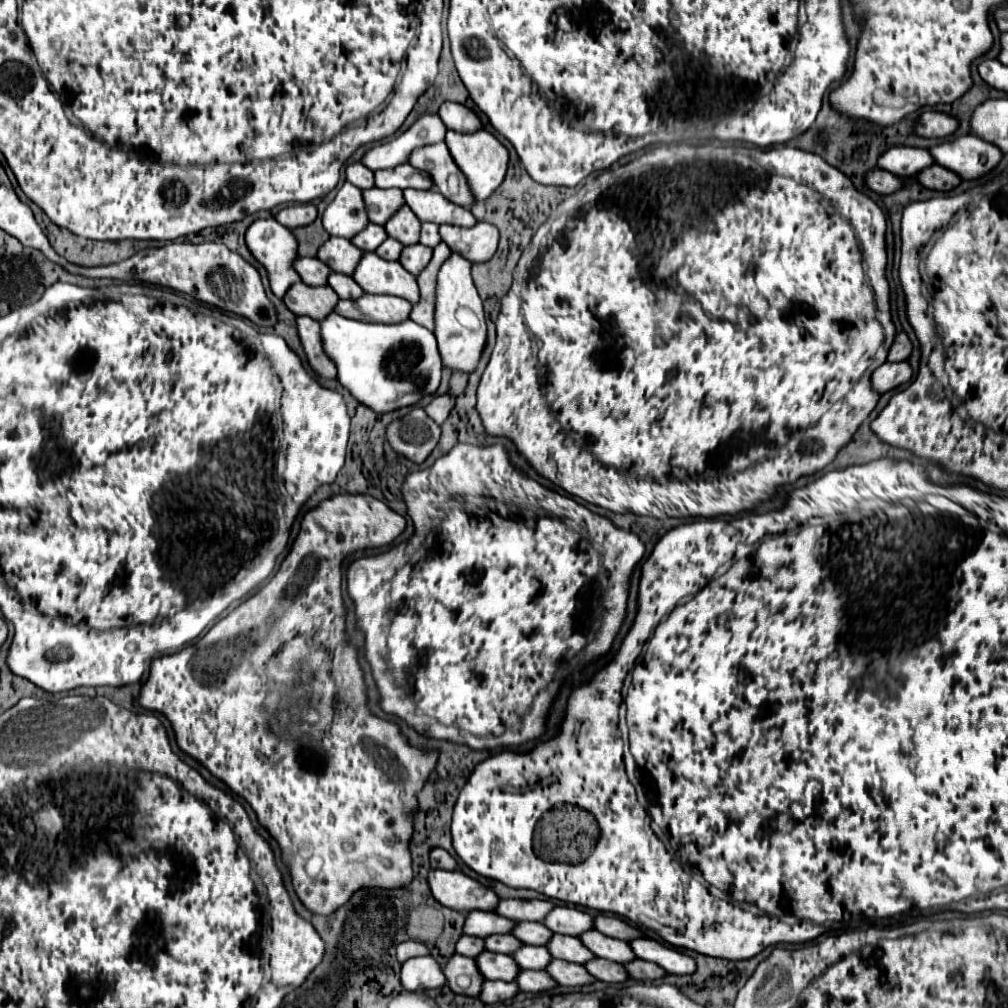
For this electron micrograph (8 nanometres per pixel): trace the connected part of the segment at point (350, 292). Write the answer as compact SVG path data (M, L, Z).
M335 272L329 276L329 286L337 292L337 296L341 300L357 300L357 298L361 298L365 294L363 288L351 276L335 274Z

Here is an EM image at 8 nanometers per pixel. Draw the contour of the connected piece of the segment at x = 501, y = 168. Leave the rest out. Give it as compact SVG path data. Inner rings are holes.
M479 130L473 134L459 134L459 132L447 132L445 144L449 146L449 152L453 156L453 160L457 162L457 166L461 168L461 172L467 176L471 190L475 192L477 200L485 200L493 194L495 188L499 188L499 184L505 178L507 172L507 164L509 164L509 154L507 148L489 132Z

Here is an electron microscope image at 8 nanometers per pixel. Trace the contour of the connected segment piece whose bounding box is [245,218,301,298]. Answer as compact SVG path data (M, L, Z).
M267 218L267 220L255 220L249 228L247 228L247 234L245 234L245 240L247 240L247 248L249 252L253 254L253 258L265 266L267 270L267 276L269 276L269 284L271 284L271 290L275 296L283 298L285 292L289 290L291 284L295 282L301 282L301 276L295 272L293 268L293 262L297 258L297 240L293 236L293 232L285 226L281 226L275 218Z

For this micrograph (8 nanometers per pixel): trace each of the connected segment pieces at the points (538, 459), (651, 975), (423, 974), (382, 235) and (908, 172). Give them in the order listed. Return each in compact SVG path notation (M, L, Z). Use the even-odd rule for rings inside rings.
M715 139L707 146L689 146L689 144L665 144L657 146L655 150L631 160L625 166L613 168L605 174L601 174L599 188L591 190L587 198L581 202L579 208L569 212L555 212L531 238L527 248L521 254L521 260L513 274L513 286L501 300L501 310L497 316L497 344L493 348L491 360L481 376L479 388L477 388L477 412L483 420L485 432L489 436L503 436L513 440L517 452L529 462L529 466L543 478L551 480L557 488L565 490L571 496L583 498L589 504L601 506L611 512L619 514L637 514L637 516L651 516L651 518L715 518L715 516L735 516L743 510L753 510L761 502L767 502L771 496L775 496L777 488L783 484L791 484L801 476L811 476L819 470L823 470L827 464L835 460L841 448L845 448L857 428L867 420L867 416L873 412L873 408L879 402L879 392L875 392L871 386L871 374L886 359L875 359L875 354L881 346L891 346L895 338L895 326L891 320L891 302L889 302L889 282L885 278L885 266L887 266L887 254L885 254L885 232L887 232L887 218L883 210L863 192L859 192L853 182L837 168L829 166L823 158L815 154L795 152L797 148L783 148L764 152L759 147L742 142L727 142ZM531 338L537 344L537 354L531 350Z
M639 958L633 960L633 962L627 962L625 968L627 968L631 978L641 980L641 982L645 982L645 980L659 980L659 978L667 976L667 972L661 966L657 966L653 962L643 962Z
M421 956L403 962L401 982L407 990L415 992L415 990L441 988L447 984L447 978L443 976L441 964L433 956Z
M369 224L369 226L367 226L363 232L359 232L351 242L353 242L357 248L365 250L365 252L375 252L375 250L381 246L381 242L385 242L385 240L387 240L385 228L379 226L379 224Z
M897 146L897 148L889 148L879 158L881 170L887 170L887 172L901 176L901 178L915 178L919 174L919 170L925 170L933 164L935 164L935 160L933 160L931 152L925 148Z

